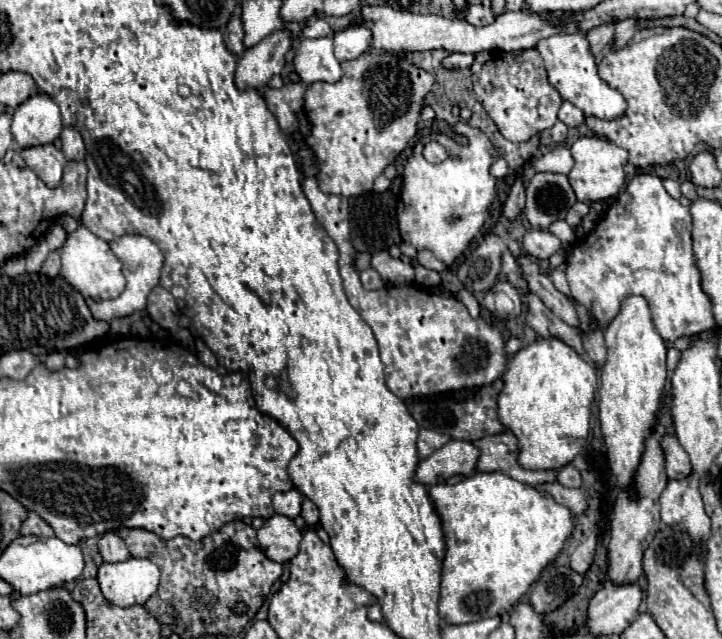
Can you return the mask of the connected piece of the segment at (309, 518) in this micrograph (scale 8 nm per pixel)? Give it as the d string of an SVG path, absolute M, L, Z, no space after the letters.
M304 498L304 502L302 502L302 518L306 520L308 526L316 526L318 524L318 508L308 498Z

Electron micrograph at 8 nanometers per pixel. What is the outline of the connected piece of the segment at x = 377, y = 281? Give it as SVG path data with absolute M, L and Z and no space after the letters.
M366 268L360 272L360 282L366 290L380 290L384 288L384 282L380 278L380 274L374 268Z

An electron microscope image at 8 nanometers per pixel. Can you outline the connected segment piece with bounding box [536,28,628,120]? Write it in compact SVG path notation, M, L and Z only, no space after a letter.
M572 28L572 32L560 32L560 36L550 36L548 40L540 40L536 50L544 58L550 84L558 88L564 100L572 102L586 116L596 116L602 120L614 120L624 116L628 104L618 90L612 90L608 84L604 84L604 80L600 80L594 56L588 48L586 34L580 34L576 32L576 28Z

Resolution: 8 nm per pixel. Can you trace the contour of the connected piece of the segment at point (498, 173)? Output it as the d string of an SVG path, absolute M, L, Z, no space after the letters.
M496 152L496 162L490 166L490 172L492 172L492 176L496 180L502 180L502 178L508 176L508 164L506 164L506 160L498 152Z

